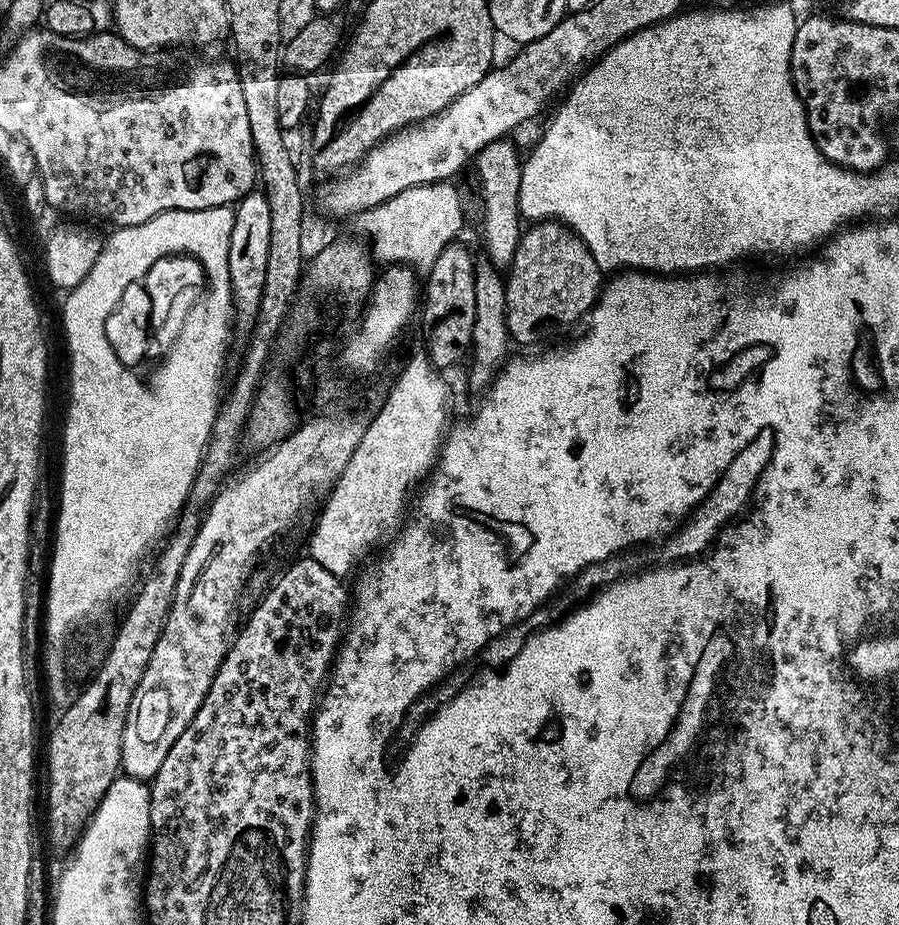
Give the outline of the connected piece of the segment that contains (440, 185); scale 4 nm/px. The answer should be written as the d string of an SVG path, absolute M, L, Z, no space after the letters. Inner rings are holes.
M436 181L411 187L377 207L360 212L354 218L354 224L361 237L370 238L373 259L386 266L431 269L442 250L459 237L457 235L464 226L462 202L454 185L449 181Z

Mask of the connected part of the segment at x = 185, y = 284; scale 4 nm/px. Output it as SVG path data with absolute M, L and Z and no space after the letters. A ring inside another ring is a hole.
M168 254L168 258L164 260L166 264L164 264L164 268L168 268L168 270L164 270L164 276L160 274L160 276L156 276L154 278L154 272L152 270L144 270L134 282L138 282L138 288L146 294L146 298L148 298L148 306L144 308L144 306L140 306L140 310L144 310L144 312L148 312L146 316L148 316L148 320L146 320L146 324L144 324L144 340L146 340L146 348L142 348L140 350L140 354L138 354L138 364L166 364L168 362L168 356L172 354L170 352L170 348L164 348L162 346L162 340L160 340L160 332L162 332L162 328L166 326L166 322L170 320L170 318L174 318L174 308L176 308L176 314L178 314L178 324L182 324L180 320L182 320L182 314L188 318L188 314L192 314L192 308L194 306L198 306L198 304L202 304L204 300L208 300L210 298L210 286L208 286L208 282L210 282L210 276L208 276L208 270L206 268L202 268L202 256L198 256L198 254L186 254L186 256L190 256L188 258L188 262L192 262L194 266L200 266L200 268L182 268L182 262L180 260L184 260L184 254ZM180 262L180 272L178 272L178 276L176 276L176 272L174 272L174 264L178 264Z

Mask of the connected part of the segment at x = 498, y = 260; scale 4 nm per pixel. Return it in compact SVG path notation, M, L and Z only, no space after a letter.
M511 139L496 141L484 149L474 161L474 168L480 171L480 188L484 191L484 242L486 254L492 263L501 270L511 269L522 235L522 217L520 204L517 202L520 193L520 174L522 156L516 153Z

